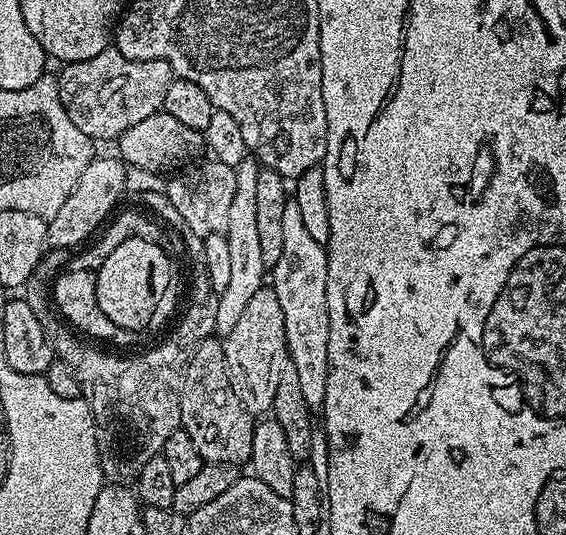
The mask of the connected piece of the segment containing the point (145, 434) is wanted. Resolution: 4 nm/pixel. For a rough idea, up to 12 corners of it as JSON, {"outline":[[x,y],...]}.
{"outline":[[68,248],[44,251],[21,298],[93,413],[104,480],[127,485],[163,450],[162,342],[110,355],[49,306]]}

